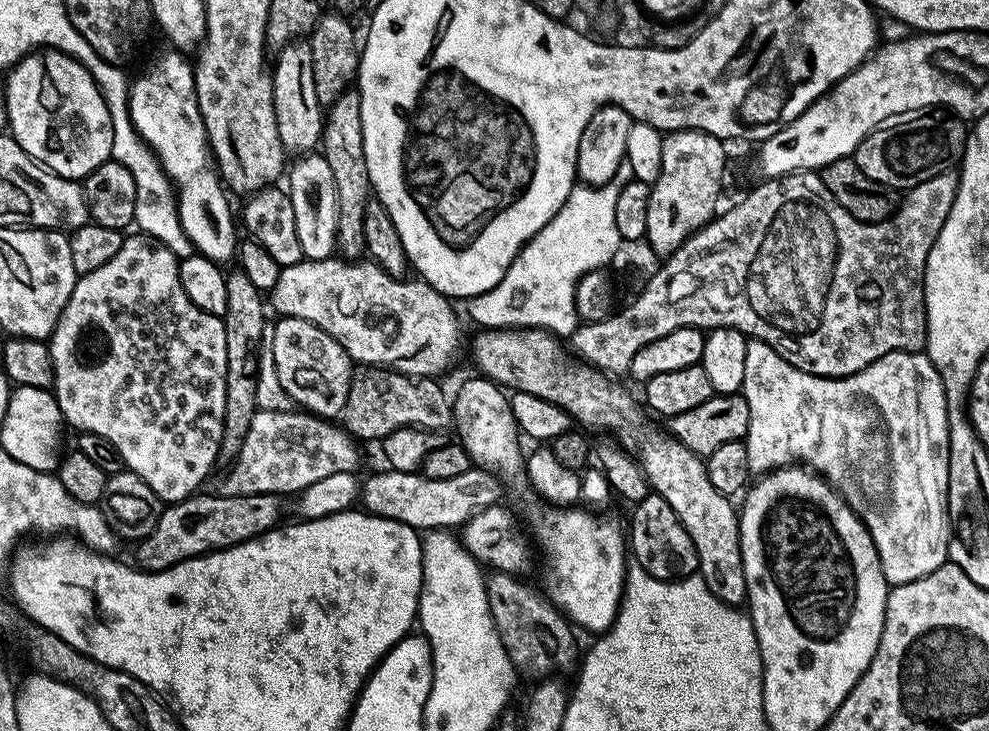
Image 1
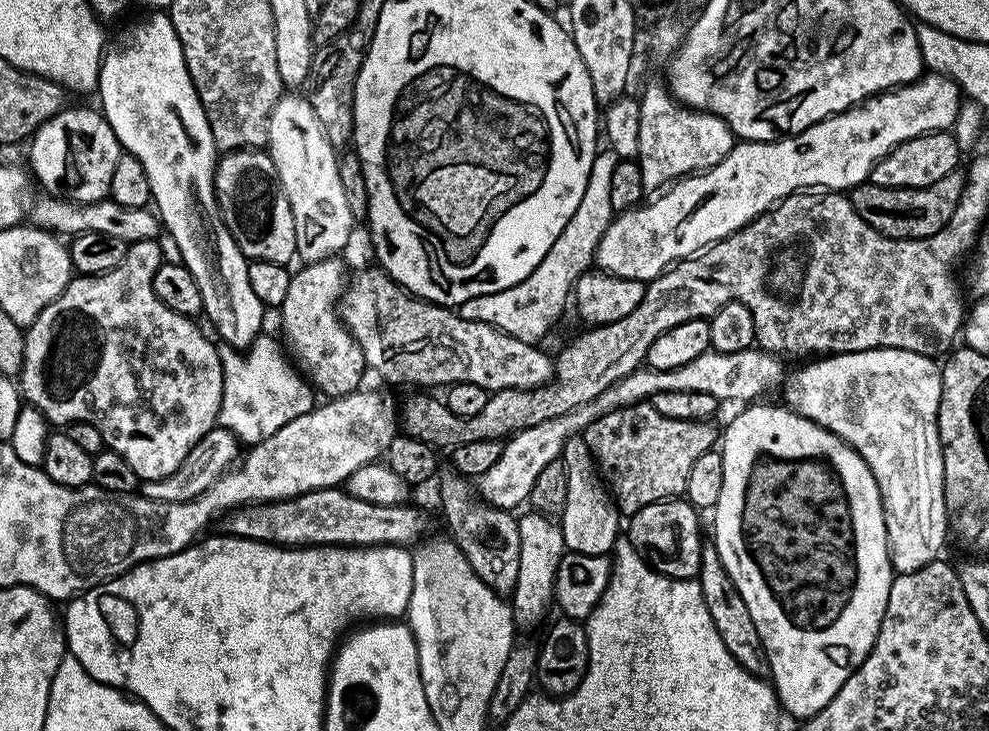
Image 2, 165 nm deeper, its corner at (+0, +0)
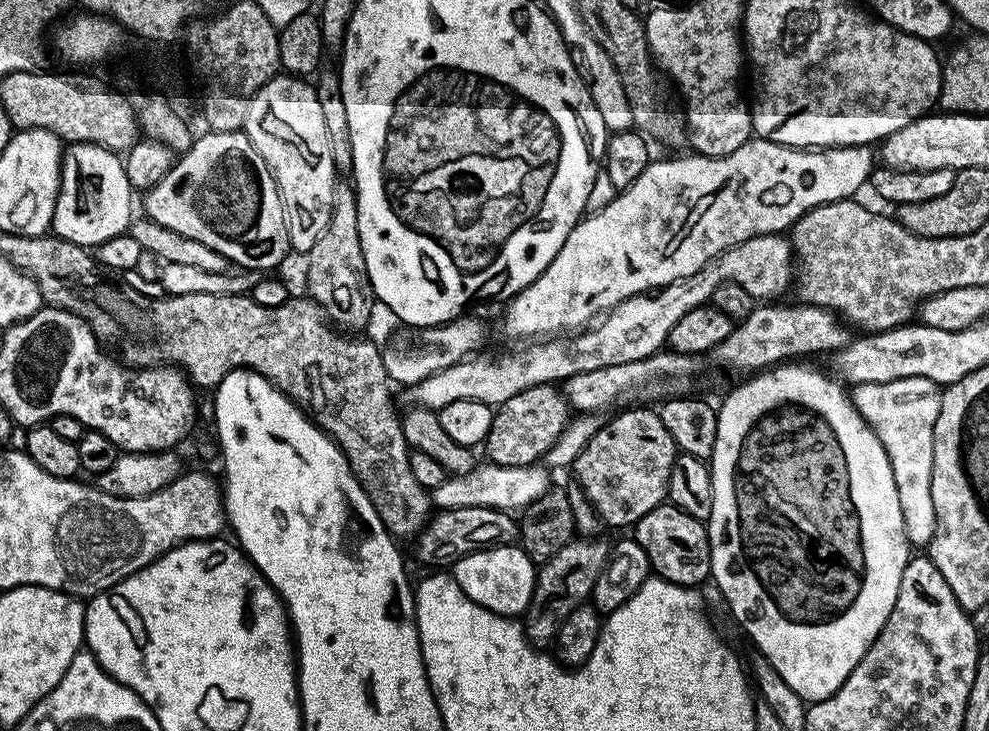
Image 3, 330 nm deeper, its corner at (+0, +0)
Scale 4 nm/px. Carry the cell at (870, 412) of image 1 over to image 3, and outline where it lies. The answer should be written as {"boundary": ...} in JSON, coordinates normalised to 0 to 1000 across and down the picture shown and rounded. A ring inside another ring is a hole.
{"boundary":[[[912,517],[904,523],[868,525],[860,532],[861,554],[892,605],[904,643],[912,709],[919,746],[936,747],[944,736],[944,681],[940,676],[944,577],[948,577],[951,527],[936,517]]]}

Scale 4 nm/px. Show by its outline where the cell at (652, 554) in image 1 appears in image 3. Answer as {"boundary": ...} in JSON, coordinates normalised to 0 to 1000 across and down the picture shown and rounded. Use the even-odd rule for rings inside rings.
{"boundary":[[[672,687],[657,698],[641,720],[641,736],[649,752],[653,752],[653,763],[657,763],[659,782],[683,799],[708,802],[720,785],[718,763],[718,741],[713,713],[694,703],[683,689]]]}

